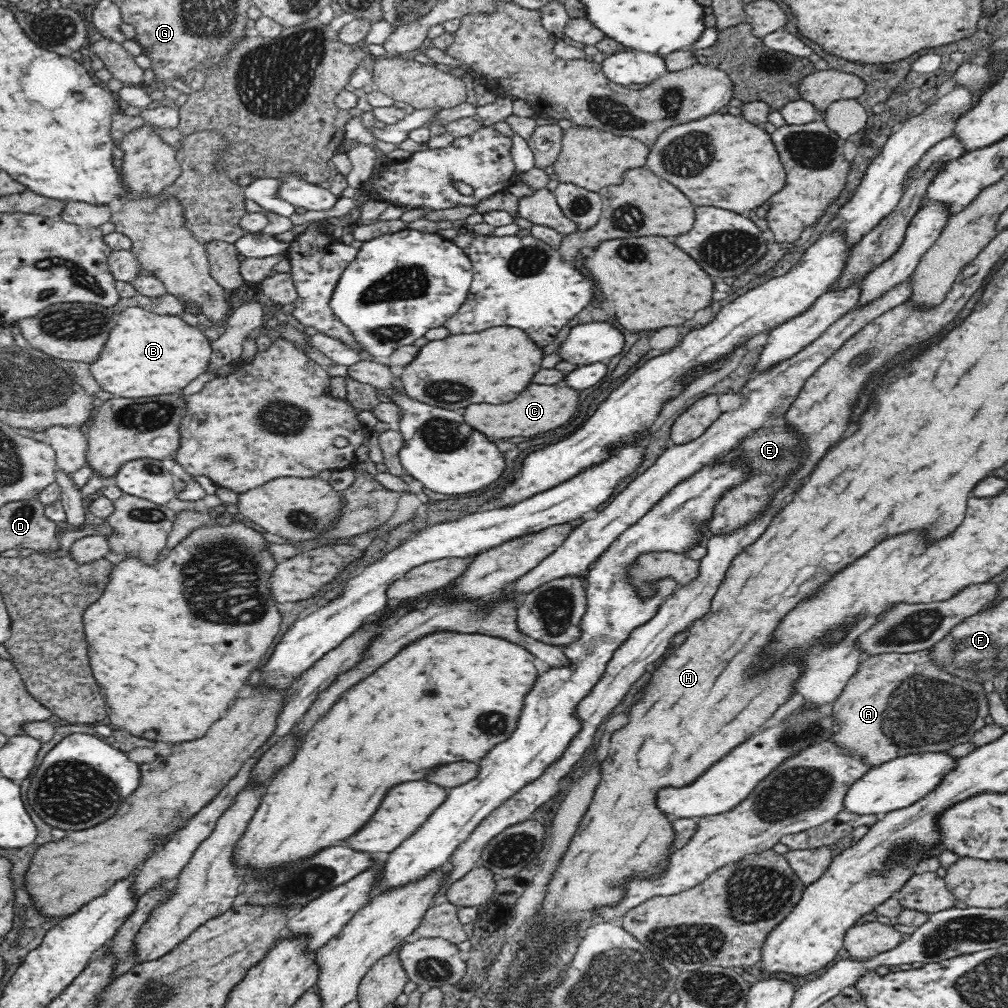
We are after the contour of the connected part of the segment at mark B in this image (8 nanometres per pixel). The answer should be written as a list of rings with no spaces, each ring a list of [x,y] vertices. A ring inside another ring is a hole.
[[[130,307],[117,316],[116,328],[90,365],[101,390],[116,397],[142,398],[178,392],[209,370],[211,342],[203,329],[187,324],[179,315],[159,315],[148,308]]]

